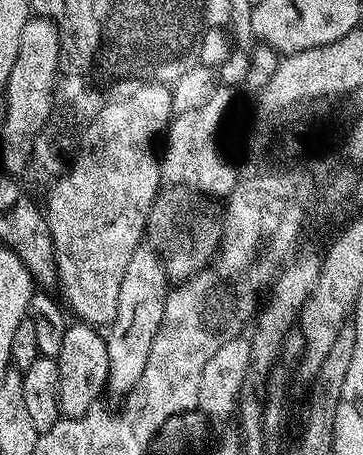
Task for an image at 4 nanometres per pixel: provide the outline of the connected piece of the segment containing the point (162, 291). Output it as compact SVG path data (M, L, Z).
M139 245L136 253L132 253L124 278L120 281L120 305L116 308L116 317L104 331L108 349L106 391L109 394L125 397L136 385L136 381L144 377L156 329L160 329L160 321L164 321L167 294L168 280L161 255L153 246Z

